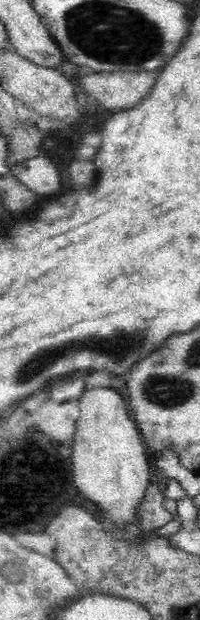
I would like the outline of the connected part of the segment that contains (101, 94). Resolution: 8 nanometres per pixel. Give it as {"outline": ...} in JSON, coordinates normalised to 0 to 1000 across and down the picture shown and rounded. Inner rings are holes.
{"outline":[[[455,113],[445,119],[395,119],[385,129],[410,144],[485,160],[500,173],[590,179],[685,169],[770,139],[790,118]]]}

